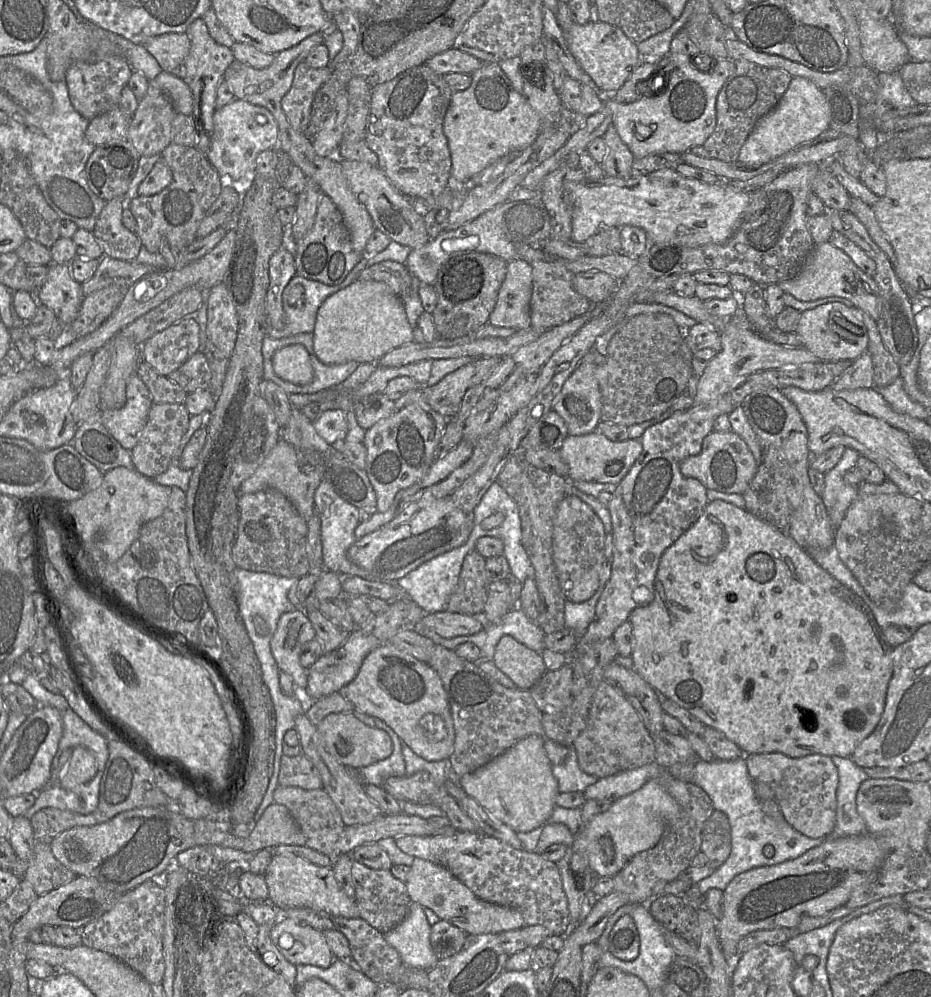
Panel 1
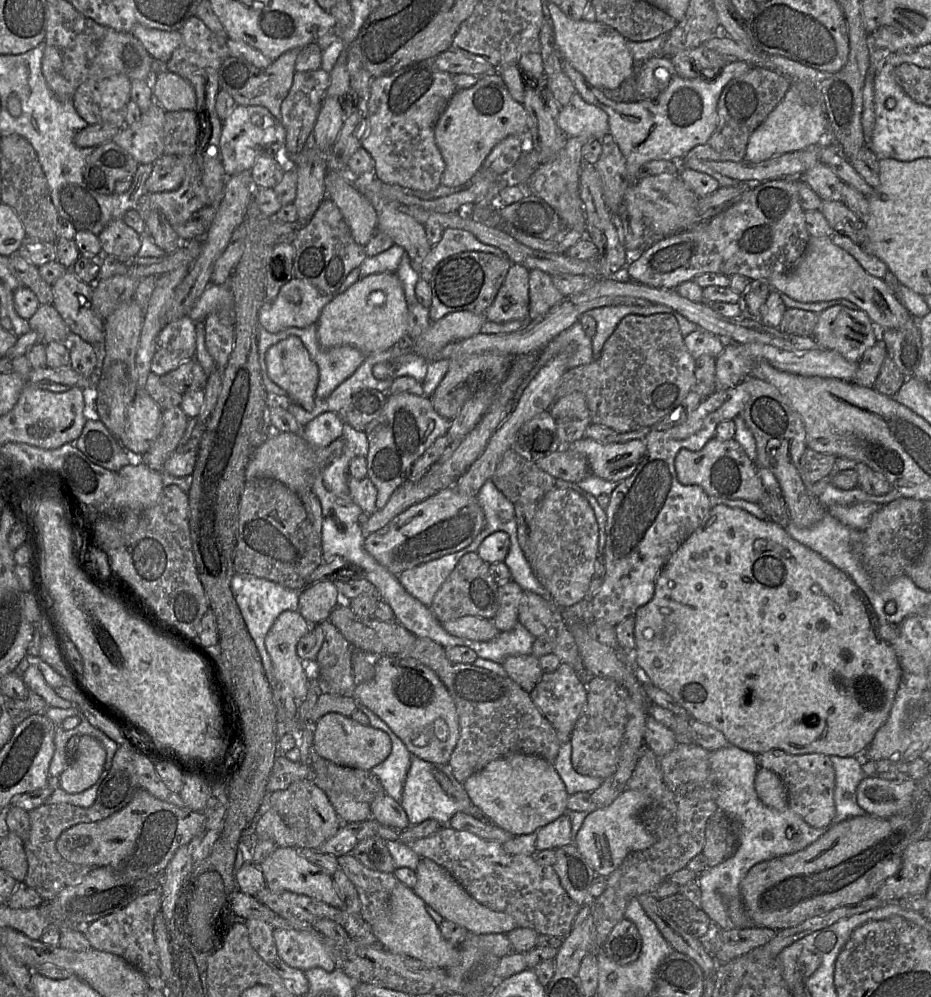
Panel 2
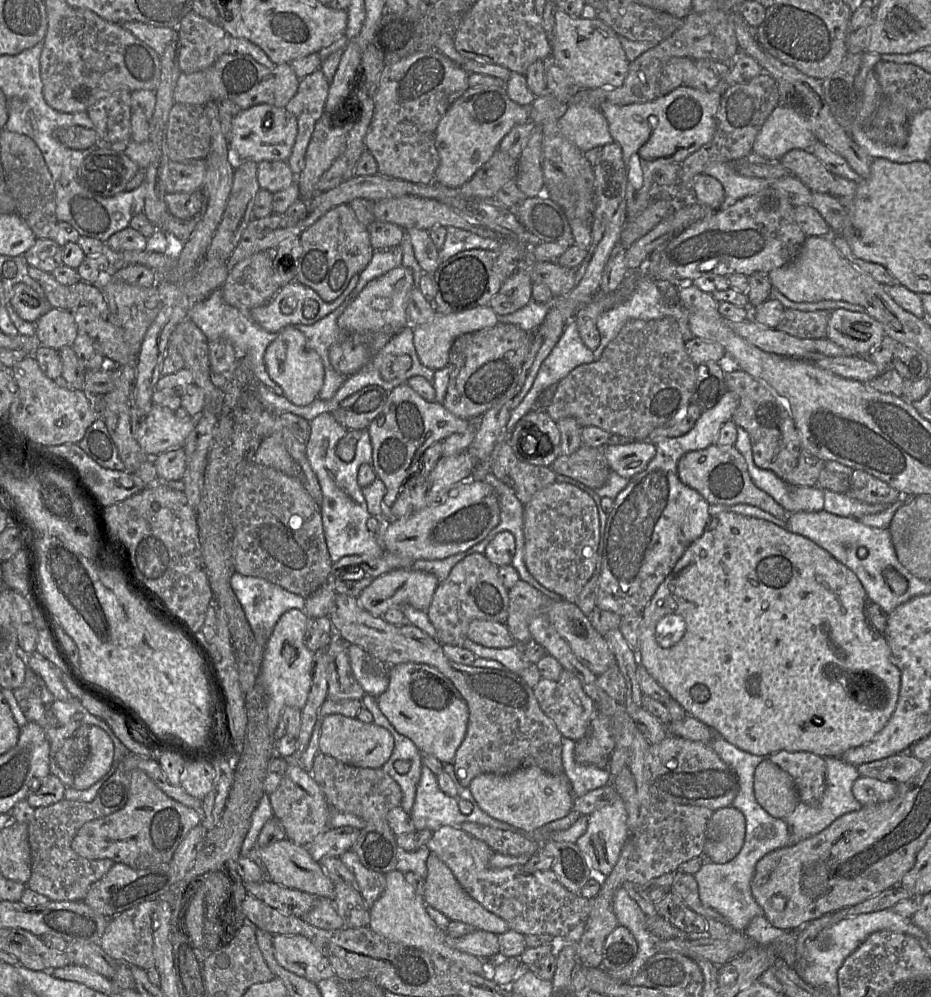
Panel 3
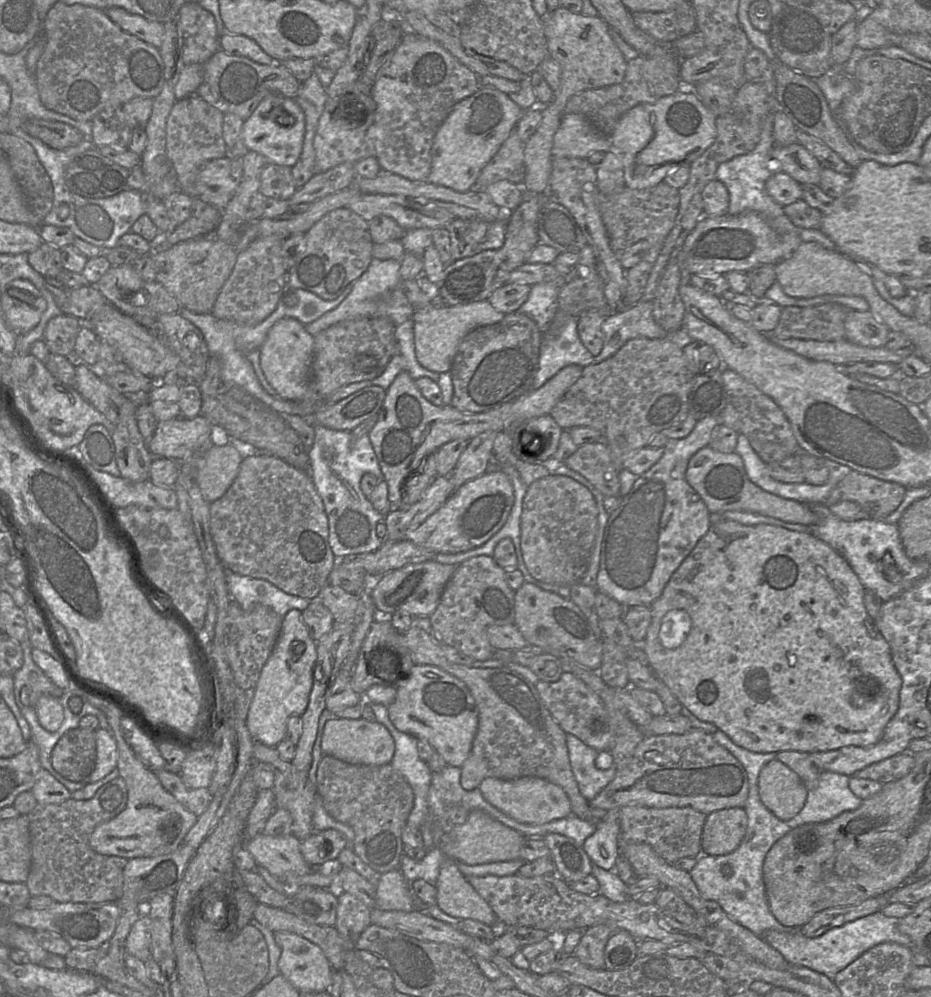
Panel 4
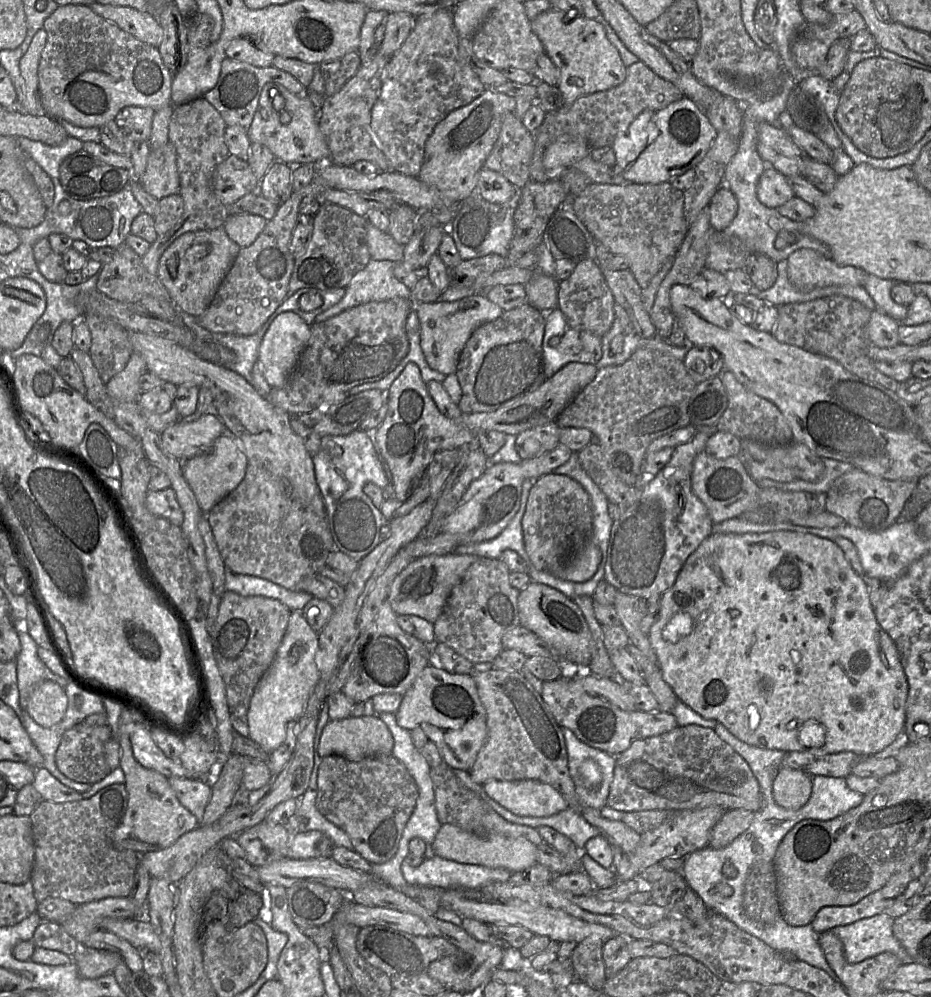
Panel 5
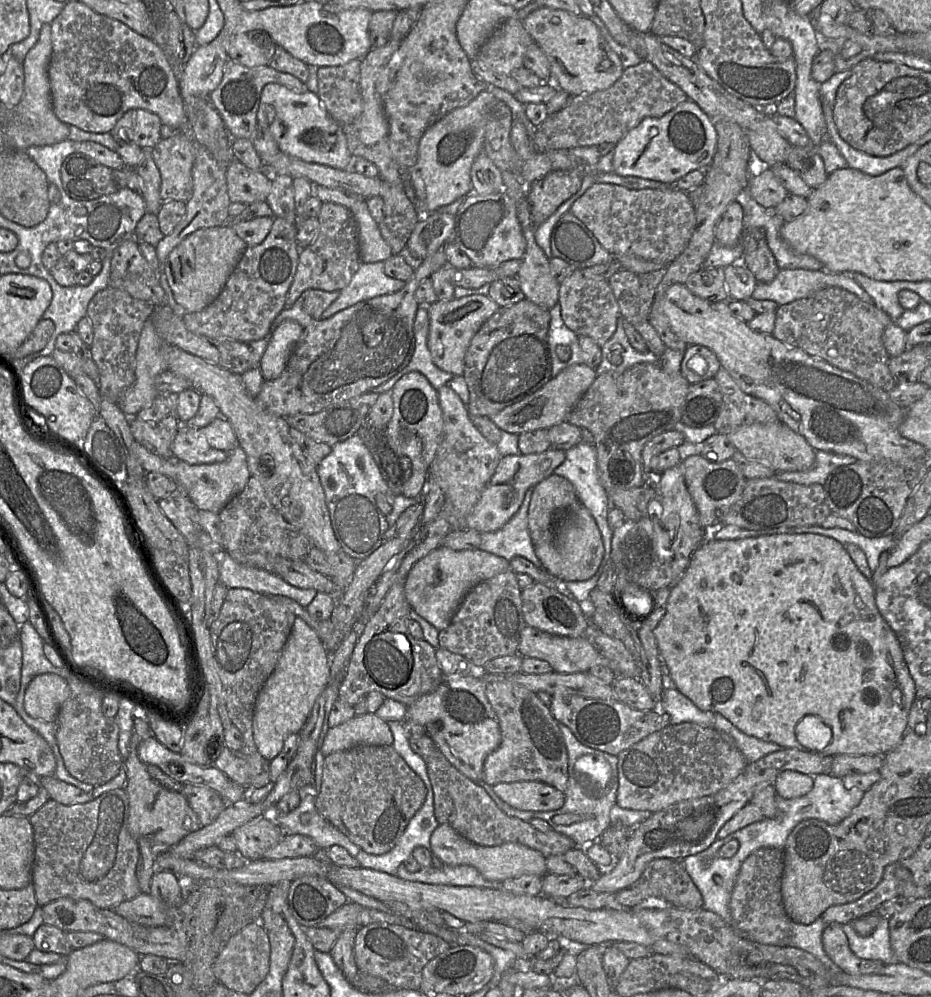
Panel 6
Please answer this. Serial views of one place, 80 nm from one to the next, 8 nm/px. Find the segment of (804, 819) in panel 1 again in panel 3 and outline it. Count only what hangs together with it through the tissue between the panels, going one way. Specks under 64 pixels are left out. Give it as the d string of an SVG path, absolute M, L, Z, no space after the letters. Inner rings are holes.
M778 751L767 757L792 777L800 802L817 806L826 789L826 760L814 753Z

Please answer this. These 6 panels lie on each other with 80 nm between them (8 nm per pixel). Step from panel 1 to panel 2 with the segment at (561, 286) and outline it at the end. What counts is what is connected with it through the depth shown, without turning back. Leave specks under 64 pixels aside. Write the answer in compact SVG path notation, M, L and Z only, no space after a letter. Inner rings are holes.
M539 269L530 271L529 297L529 318L532 321L545 316L565 299L565 296L555 287L552 275Z

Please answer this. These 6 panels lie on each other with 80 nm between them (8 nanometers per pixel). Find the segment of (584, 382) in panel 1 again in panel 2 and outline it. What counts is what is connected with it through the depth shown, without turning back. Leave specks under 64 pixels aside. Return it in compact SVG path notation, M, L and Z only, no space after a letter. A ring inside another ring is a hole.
M573 392L555 400L549 412L557 425L561 448L585 437L591 416L582 393Z

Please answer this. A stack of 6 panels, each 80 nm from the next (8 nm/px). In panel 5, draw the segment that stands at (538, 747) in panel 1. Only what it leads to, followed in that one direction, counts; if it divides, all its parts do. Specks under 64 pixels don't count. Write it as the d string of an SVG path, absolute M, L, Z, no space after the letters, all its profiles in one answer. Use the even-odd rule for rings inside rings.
M489 780L483 787L490 798L520 816L548 817L569 807L557 789L538 780Z

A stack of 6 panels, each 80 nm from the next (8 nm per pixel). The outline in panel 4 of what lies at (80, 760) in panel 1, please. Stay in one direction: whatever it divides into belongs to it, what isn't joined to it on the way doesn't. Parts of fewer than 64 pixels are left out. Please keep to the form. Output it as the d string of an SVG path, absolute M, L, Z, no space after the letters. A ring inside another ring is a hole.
M103 728L95 730L96 761L92 773L85 780L86 785L95 783L116 768L118 760L117 743L114 736Z

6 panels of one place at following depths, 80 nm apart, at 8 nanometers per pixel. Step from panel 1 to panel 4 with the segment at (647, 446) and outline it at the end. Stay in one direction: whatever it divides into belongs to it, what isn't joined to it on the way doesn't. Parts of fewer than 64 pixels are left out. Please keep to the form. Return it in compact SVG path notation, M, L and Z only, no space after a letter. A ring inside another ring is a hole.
M718 417L699 420L692 432L682 439L670 440L663 448L660 460L647 472L641 474L631 490L620 498L619 506L607 522L601 550L600 570L597 575L597 592L619 602L625 609L650 606L662 593L667 582L690 554L698 541L706 535L712 522L710 512L686 480L686 470L691 457L700 449L708 447L713 430L720 426Z

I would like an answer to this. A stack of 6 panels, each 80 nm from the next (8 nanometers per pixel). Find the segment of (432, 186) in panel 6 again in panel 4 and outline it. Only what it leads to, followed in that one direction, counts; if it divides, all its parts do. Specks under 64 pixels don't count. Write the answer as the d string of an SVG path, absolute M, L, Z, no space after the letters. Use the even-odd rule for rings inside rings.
M481 86L474 94L458 102L434 136L428 182L458 192L472 190L483 167L513 132L524 113L506 93L489 86Z

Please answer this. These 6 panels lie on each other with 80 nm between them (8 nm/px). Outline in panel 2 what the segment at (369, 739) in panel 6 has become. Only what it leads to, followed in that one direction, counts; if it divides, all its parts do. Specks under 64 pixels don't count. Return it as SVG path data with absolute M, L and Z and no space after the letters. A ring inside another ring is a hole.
M328 713L316 723L313 747L318 755L328 761L362 770L371 770L384 762L392 752L392 742L386 732L362 725L352 717L339 713Z

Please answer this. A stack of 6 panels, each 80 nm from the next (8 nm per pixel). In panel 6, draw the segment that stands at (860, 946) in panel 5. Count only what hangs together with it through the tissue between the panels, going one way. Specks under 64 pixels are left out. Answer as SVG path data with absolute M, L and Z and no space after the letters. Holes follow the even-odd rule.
M882 917L870 936L860 936L852 924L842 925L852 952L861 959L880 960L885 965L899 963L891 948L889 918Z

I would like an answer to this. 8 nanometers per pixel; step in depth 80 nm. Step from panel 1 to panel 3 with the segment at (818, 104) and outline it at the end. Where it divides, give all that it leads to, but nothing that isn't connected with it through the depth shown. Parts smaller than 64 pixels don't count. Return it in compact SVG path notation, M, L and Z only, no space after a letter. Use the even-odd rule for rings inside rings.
M778 105L759 131L752 153L765 160L779 160L793 149L810 150L815 141L806 122L794 110Z

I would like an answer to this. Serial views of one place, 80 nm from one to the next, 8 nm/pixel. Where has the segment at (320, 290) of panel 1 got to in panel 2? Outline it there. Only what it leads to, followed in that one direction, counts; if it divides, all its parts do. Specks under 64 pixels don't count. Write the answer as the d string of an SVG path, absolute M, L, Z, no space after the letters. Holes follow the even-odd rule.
M360 267L353 269L334 294L324 293L314 285L294 277L281 288L273 302L268 302L266 300L263 304L258 315L260 326L266 331L275 334L290 327L307 328L308 326L317 323L321 310L325 307L325 305L328 304L336 295L345 292L351 285L357 282L360 279L360 274ZM293 289L298 289L301 292L302 300L298 304L289 303L287 301L287 296Z

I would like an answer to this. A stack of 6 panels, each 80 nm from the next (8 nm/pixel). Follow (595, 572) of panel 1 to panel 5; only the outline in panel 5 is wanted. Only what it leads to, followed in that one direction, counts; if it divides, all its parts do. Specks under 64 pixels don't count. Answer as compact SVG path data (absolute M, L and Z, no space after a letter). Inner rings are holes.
M547 474L534 481L522 518L525 550L537 570L556 570L566 561L576 548L591 538L593 531L592 502L586 490L574 479L566 475Z

